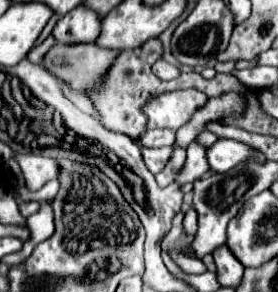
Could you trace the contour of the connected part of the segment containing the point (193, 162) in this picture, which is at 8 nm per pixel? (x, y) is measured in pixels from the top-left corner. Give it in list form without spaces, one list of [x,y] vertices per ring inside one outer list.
[[[191,143],[187,147],[187,159],[185,165],[181,167],[181,171],[175,177],[177,185],[185,185],[185,183],[193,183],[197,181],[205,171],[209,171],[209,165],[205,165],[205,147]]]

